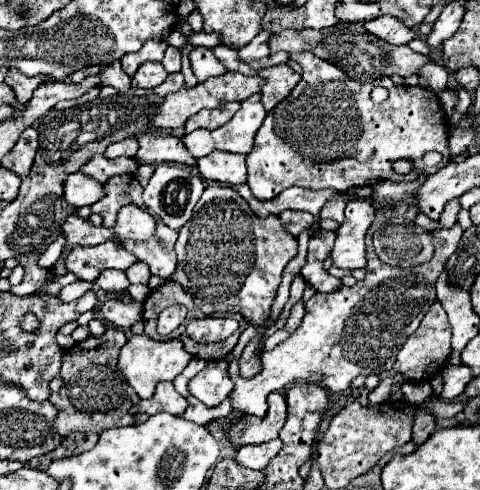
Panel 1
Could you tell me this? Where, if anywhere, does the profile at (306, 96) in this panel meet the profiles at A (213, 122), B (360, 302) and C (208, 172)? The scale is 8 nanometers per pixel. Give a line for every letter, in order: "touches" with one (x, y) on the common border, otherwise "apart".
A: apart
B: touches (396, 181)
C: touches (246, 168)

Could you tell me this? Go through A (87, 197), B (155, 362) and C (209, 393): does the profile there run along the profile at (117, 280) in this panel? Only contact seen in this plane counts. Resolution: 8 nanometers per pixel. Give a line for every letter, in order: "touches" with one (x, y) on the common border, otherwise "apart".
A: apart
B: apart
C: apart

